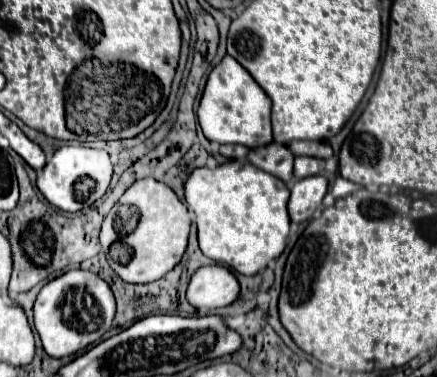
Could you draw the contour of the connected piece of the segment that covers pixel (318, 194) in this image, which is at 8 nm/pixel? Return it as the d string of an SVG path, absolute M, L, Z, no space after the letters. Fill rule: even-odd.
M314 175L308 179L300 179L294 183L288 199L288 215L292 223L308 221L314 211L322 205L322 197L326 195L328 181L324 175Z

